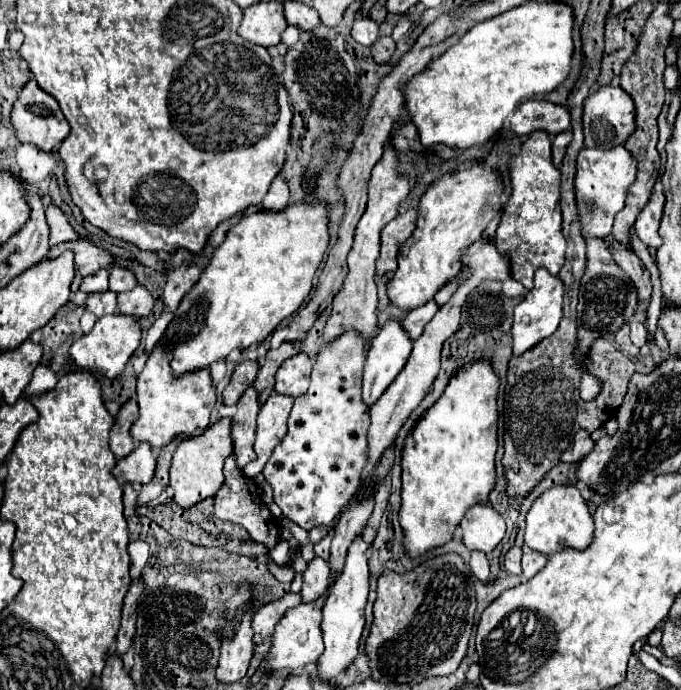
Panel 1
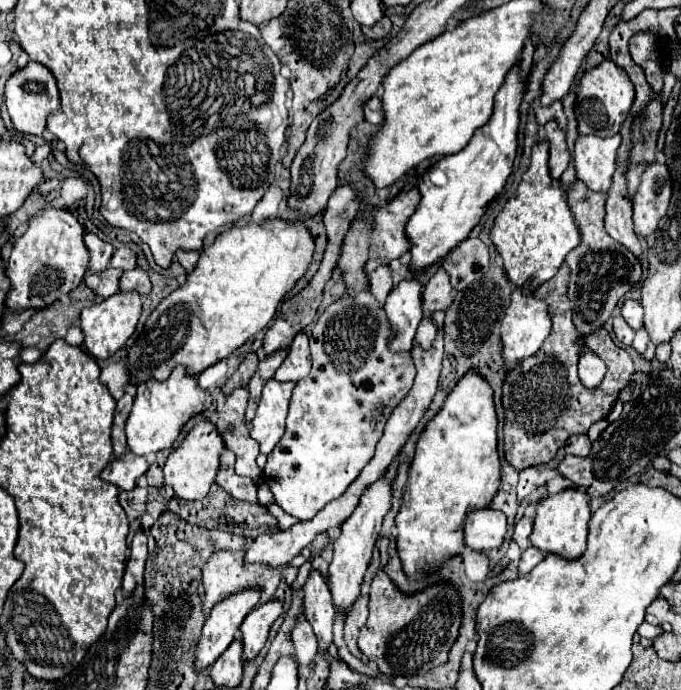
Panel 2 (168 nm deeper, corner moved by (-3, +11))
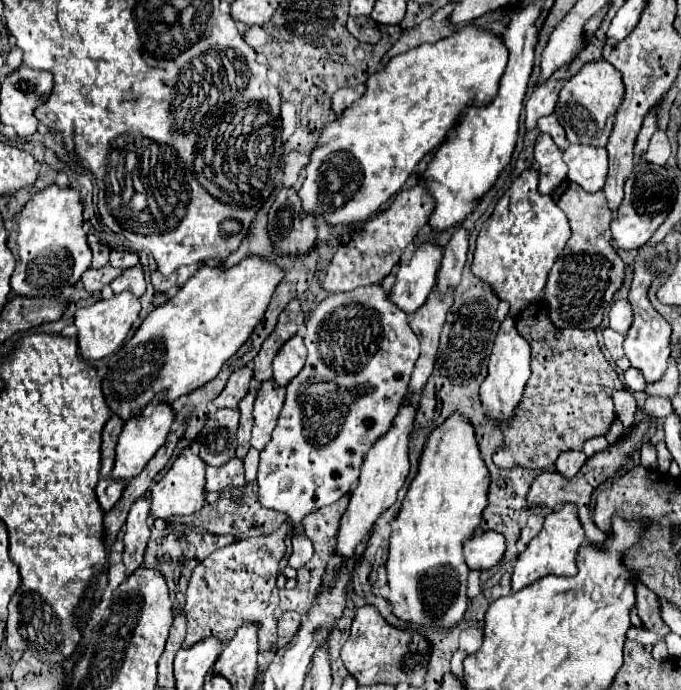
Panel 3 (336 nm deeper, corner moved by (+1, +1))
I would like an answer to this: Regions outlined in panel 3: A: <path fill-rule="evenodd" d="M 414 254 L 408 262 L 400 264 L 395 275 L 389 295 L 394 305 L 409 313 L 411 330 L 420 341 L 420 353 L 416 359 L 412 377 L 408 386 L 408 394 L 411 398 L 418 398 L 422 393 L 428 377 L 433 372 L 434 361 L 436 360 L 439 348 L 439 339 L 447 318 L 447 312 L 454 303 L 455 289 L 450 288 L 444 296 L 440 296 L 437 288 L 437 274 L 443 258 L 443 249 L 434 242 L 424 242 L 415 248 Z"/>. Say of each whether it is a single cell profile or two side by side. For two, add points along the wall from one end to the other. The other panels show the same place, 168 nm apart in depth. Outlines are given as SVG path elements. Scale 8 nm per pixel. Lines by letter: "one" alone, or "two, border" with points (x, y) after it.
A: two, border (436, 287), (429, 292), (428, 297), (413, 312), (409, 313)

